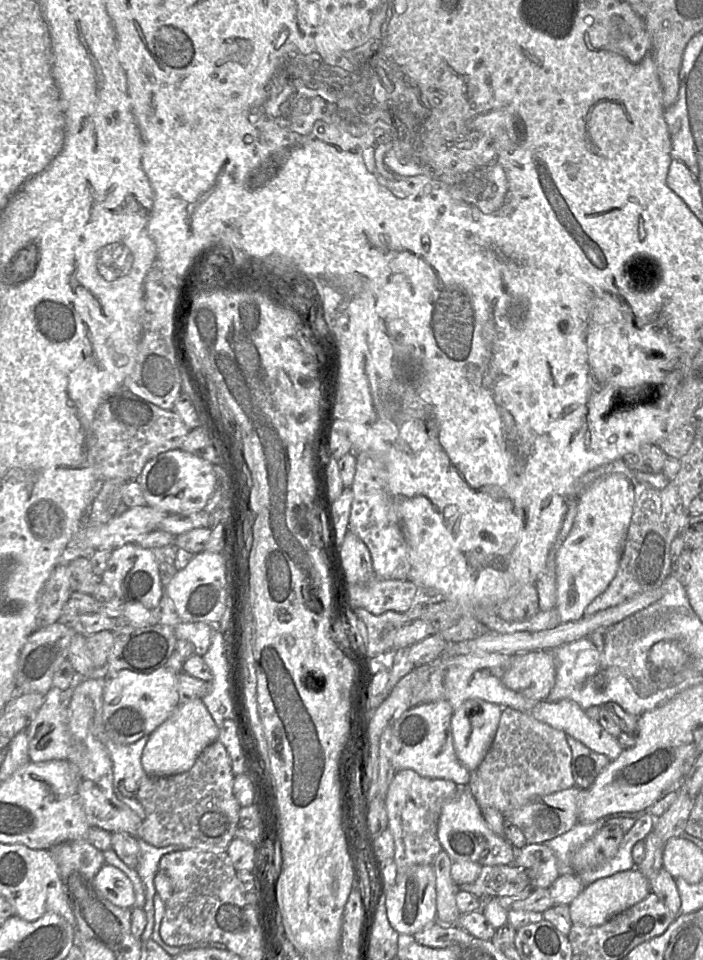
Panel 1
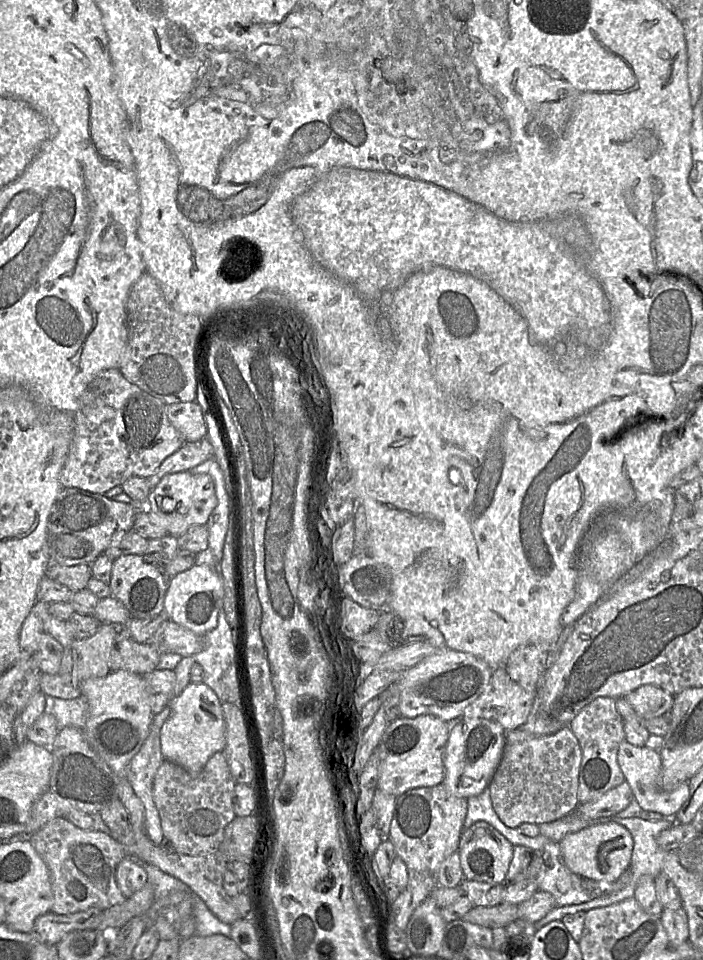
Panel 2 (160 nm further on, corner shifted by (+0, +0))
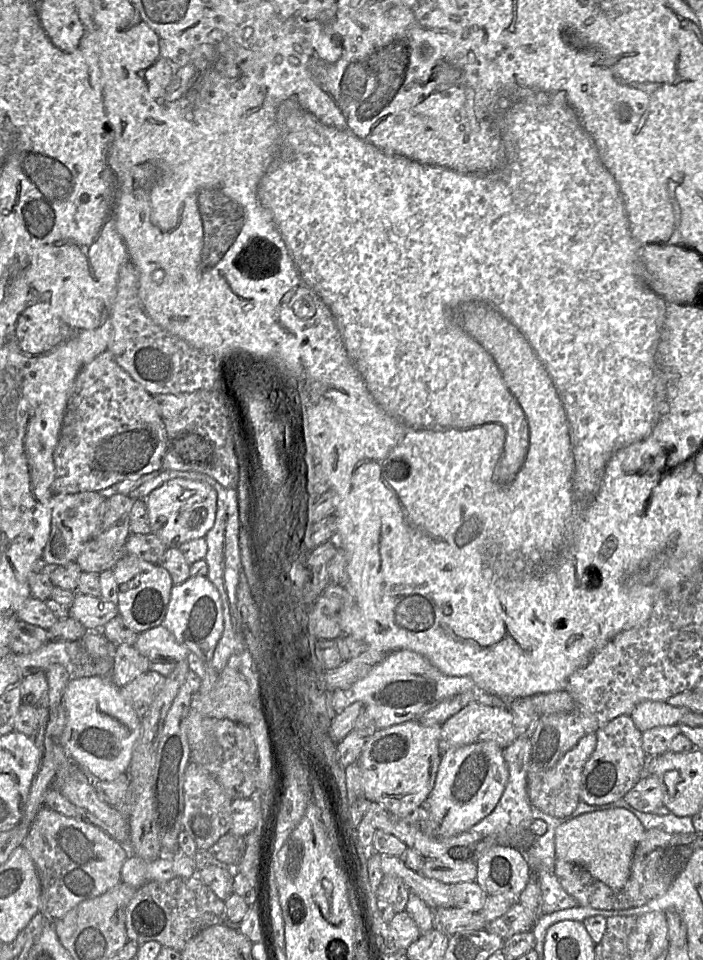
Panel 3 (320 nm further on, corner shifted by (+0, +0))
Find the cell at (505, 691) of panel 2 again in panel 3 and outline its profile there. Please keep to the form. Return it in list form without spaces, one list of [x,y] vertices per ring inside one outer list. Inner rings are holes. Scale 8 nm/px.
[[[473,700],[441,725],[439,750],[442,757],[451,748],[483,741],[494,742],[504,749],[515,739],[513,717],[508,705],[488,705],[479,700]]]

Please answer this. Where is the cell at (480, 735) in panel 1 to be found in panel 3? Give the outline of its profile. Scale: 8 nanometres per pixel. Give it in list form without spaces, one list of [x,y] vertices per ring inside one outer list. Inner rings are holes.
[[[490,741],[477,742],[446,751],[436,774],[434,787],[424,806],[436,822],[440,834],[453,836],[468,831],[479,820],[489,815],[497,805],[508,779],[508,768],[503,757],[503,749]]]

